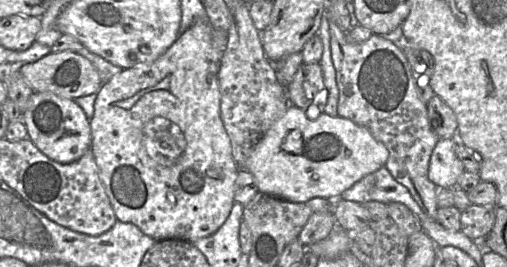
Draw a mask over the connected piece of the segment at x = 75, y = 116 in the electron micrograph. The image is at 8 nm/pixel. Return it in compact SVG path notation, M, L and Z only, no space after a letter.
M48 92L33 93L23 113L27 137L48 158L61 164L77 161L91 150L91 131L84 111L73 99Z

